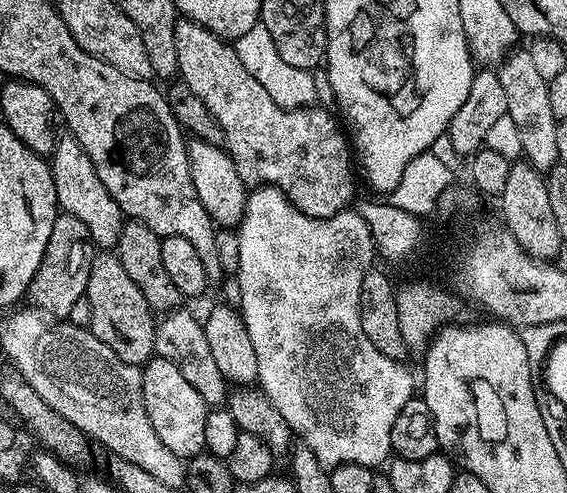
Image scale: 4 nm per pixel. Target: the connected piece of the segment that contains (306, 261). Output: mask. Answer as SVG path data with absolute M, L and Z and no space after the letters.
M265 184L251 189L246 196L244 216L236 227L238 233L238 273L236 279L240 286L240 300L242 301L240 313L244 324L248 328L248 336L256 347L256 368L258 369L257 385L266 393L268 400L276 404L276 409L284 420L288 420L291 431L300 437L301 445L312 448L316 460L327 468L340 464L364 464L371 468L378 468L382 461L385 463L391 457L392 451L392 424L399 414L400 408L408 404L410 398L416 394L416 378L410 375L410 370L399 359L384 356L368 336L364 336L364 328L360 324L360 284L364 280L367 270L376 262L376 251L372 232L363 220L357 209L347 208L341 210L331 218L313 218L300 212L290 201L284 197L274 186Z

